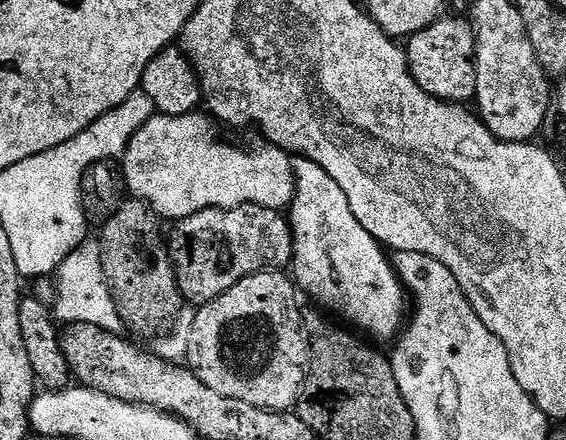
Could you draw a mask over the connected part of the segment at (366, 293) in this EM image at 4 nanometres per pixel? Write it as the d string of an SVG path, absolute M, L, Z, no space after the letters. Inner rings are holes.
M302 157L292 158L291 164L293 165L293 173L295 174L295 196L289 208L289 222L291 225L291 235L295 239L295 257L293 260L293 268L295 267L295 271L293 270L293 279L297 284L298 290L302 292L306 298L308 295L309 298L316 299L316 301L320 303L316 303L320 308L326 309L328 312L336 311L336 313L340 315L340 317L338 316L340 320L348 319L348 321L343 321L350 324L352 328L358 329L360 332L368 331L368 333L363 333L370 336L372 340L391 338L391 340L394 340L396 336L404 330L405 315L403 319L403 310L405 310L406 307L408 310L409 299L405 294L403 284L399 282L399 276L395 274L395 268L392 260L389 258L388 252L367 232L365 225L361 225L361 221L357 221L357 217L353 217L353 209L349 209L349 197L345 197L341 185L337 185L337 181L333 181L333 177L329 177L329 173L325 173L325 169L321 169L321 165L317 165L313 161Z

